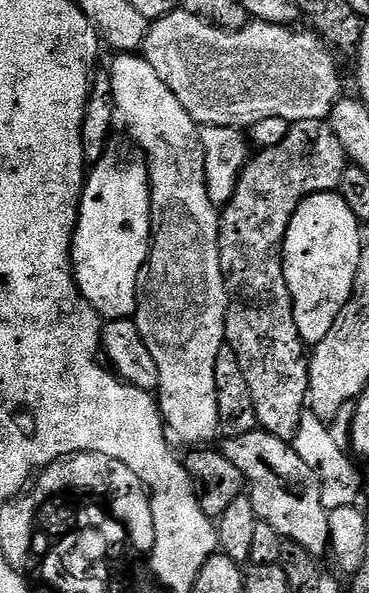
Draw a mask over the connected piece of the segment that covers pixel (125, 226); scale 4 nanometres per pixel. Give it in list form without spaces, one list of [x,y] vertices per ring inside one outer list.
[[[113,141],[104,151],[104,155],[91,167],[84,184],[84,195],[80,198],[80,218],[76,221],[76,235],[72,237],[72,269],[76,275],[76,283],[84,299],[100,313],[101,319],[104,320],[132,318],[135,315],[138,272],[142,272],[148,259],[148,248],[152,244],[152,185],[148,182],[148,157],[140,151],[135,142],[123,141]]]

